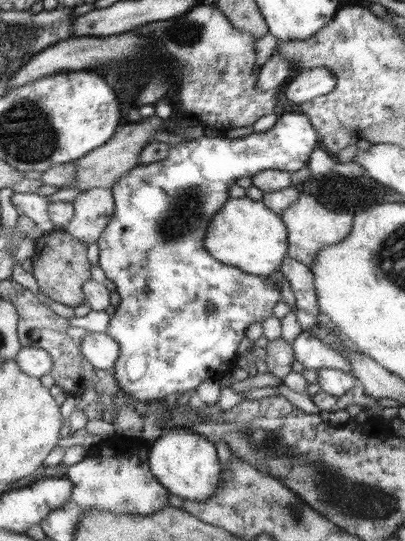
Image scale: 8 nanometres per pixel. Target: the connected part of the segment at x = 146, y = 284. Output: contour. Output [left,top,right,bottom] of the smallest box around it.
[97,112,320,402]

